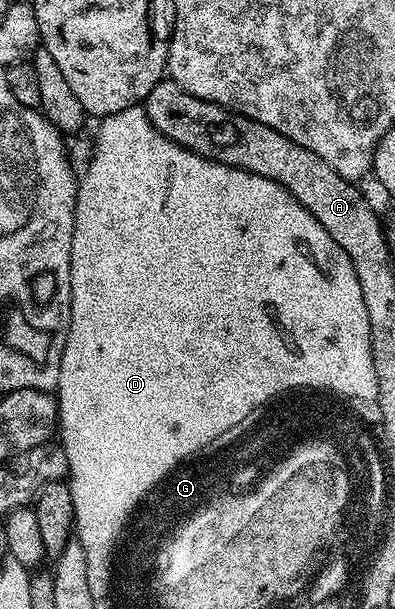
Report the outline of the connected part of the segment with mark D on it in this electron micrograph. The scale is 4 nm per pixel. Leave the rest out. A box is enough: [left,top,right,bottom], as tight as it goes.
[57,105,377,579]

